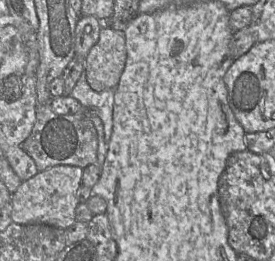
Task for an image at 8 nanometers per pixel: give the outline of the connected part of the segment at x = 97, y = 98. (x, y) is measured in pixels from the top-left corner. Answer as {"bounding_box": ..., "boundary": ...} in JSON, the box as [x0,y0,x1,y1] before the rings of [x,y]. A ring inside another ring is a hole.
{"bounding_box":[70,69,114,144],"boundary":[[[84,69],[70,96],[101,119],[104,129],[104,141],[108,144],[113,129],[114,90],[94,91],[87,82]]]}

